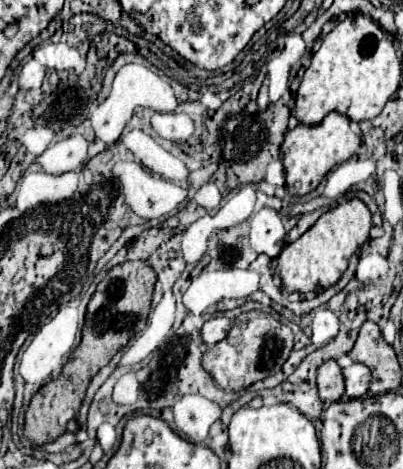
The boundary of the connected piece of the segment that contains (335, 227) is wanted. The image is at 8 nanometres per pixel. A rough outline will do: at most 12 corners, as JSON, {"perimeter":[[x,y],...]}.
{"perimeter":[[360,199],[324,213],[276,257],[288,293],[332,287],[368,241]]}

